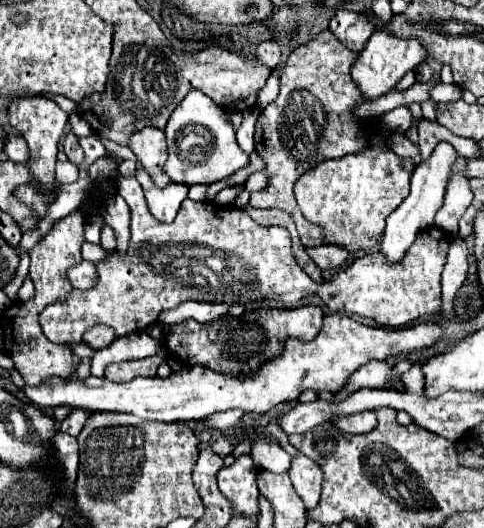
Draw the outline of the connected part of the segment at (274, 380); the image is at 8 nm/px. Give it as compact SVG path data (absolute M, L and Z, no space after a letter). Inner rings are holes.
M331 313L325 315L323 319L323 329L319 331L319 335L313 341L299 341L299 339L287 339L283 353L279 357L275 357L273 361L263 363L263 367L259 371L255 371L255 375L225 375L225 373L215 373L207 367L199 367L199 365L191 365L191 367L183 367L181 373L171 373L169 377L161 379L161 377L137 377L131 383L111 383L105 377L87 377L85 381L81 379L47 379L47 383L41 383L39 387L29 387L25 385L21 391L29 397L31 403L39 405L39 407L57 407L57 405L69 405L73 409L85 409L89 413L95 411L109 411L109 413L131 413L135 417L141 419L153 419L153 421L165 421L165 423L173 423L173 421L199 421L207 415L213 415L217 411L227 411L227 409L243 409L243 411L251 411L251 413L267 413L271 409L275 409L279 403L285 401L293 401L301 395L301 391L305 389L323 389L329 393L335 393L343 387L343 383L365 363L369 363L371 359L379 359L385 361L389 357L397 357L403 353L411 353L415 349L423 349L423 347L431 347L439 341L439 337L443 335L441 327L437 327L435 323L419 323L413 325L409 329L381 329L381 327L367 327L361 325L353 319L349 319L347 315L341 313Z

